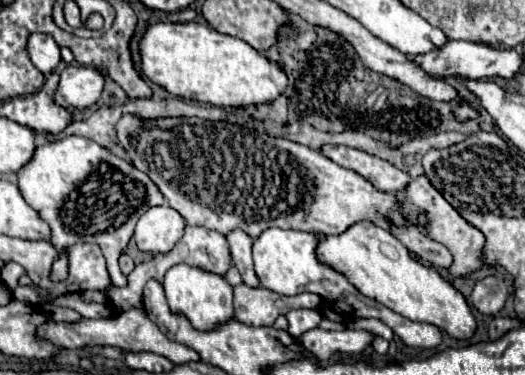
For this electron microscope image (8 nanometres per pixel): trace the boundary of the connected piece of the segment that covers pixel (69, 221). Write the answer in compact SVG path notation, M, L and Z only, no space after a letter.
M68 136L64 140L38 146L34 158L18 172L18 188L24 200L52 228L52 244L60 252L60 258L52 268L54 282L66 278L64 248L78 242L94 242L102 248L112 284L126 284L118 258L128 246L138 218L146 210L164 204L162 192L144 172L102 148L94 140L82 136Z

